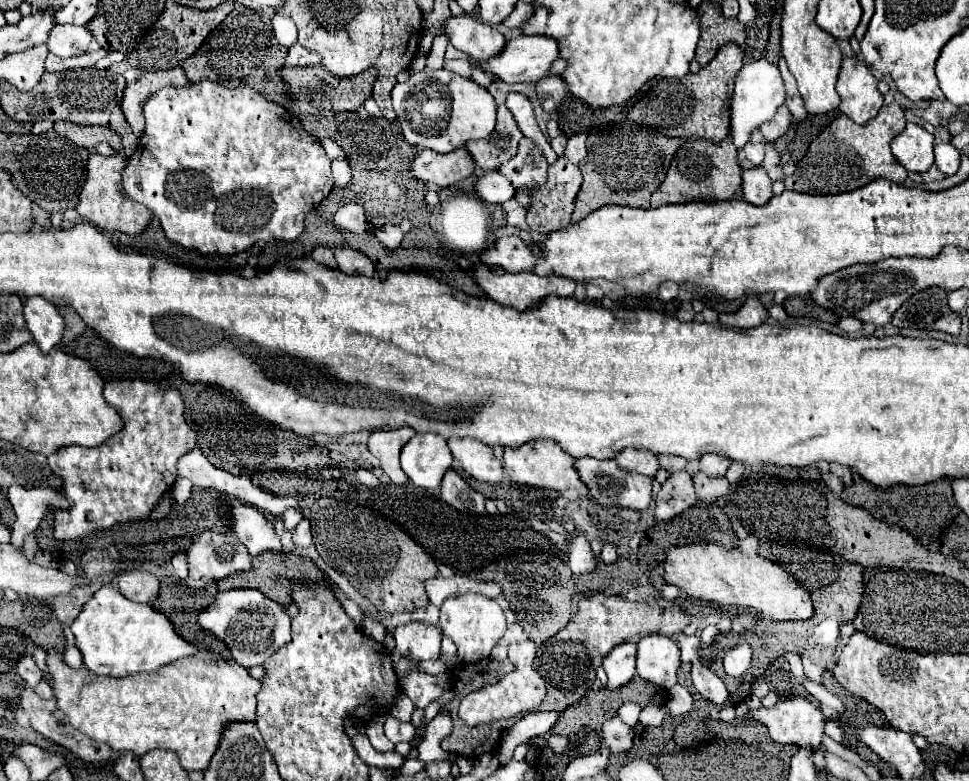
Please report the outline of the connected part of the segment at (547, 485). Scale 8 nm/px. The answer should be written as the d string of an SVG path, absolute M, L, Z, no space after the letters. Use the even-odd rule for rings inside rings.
M531 441L517 449L505 447L505 471L513 483L539 487L539 489L551 489L551 491L575 489L581 497L587 497L589 489L585 489L585 485L581 483L577 469L573 469L573 461L575 459L553 441Z

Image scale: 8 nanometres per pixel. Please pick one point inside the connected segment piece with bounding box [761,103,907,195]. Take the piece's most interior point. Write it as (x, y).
(845, 156)

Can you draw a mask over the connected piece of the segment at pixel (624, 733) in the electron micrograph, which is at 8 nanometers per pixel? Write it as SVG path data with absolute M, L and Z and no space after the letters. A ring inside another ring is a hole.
M613 715L609 721L605 721L603 725L603 743L613 751L613 753L619 753L619 751L627 751L631 749L633 745L633 729L629 725L625 725L621 721L619 715Z

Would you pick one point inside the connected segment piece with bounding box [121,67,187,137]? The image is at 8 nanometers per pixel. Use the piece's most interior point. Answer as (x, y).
(136, 93)

